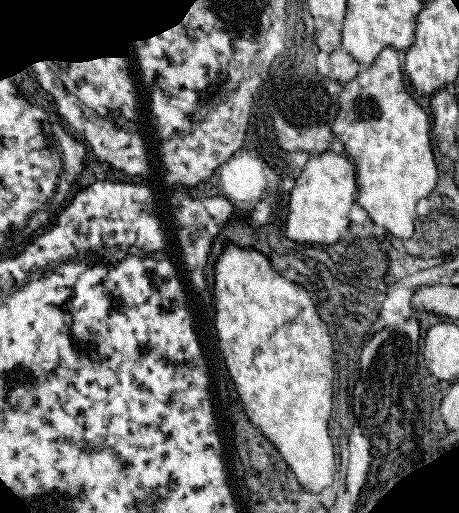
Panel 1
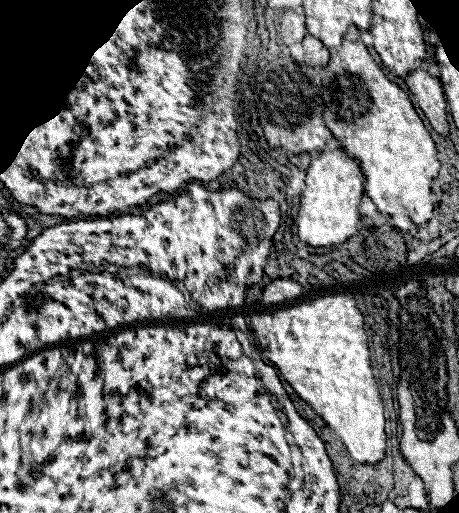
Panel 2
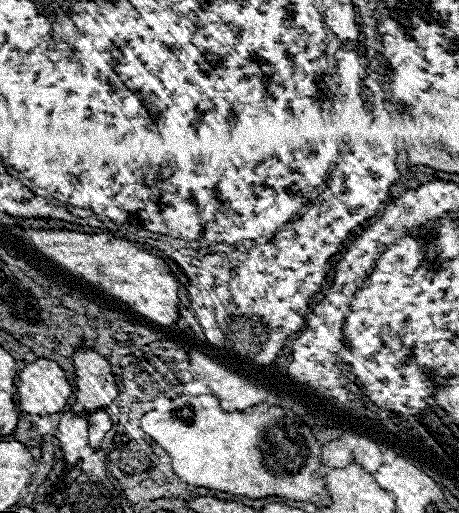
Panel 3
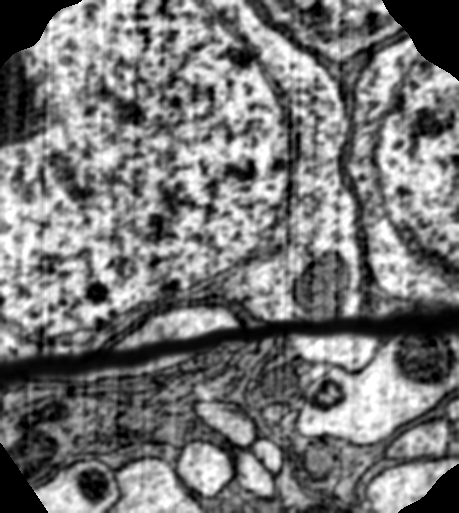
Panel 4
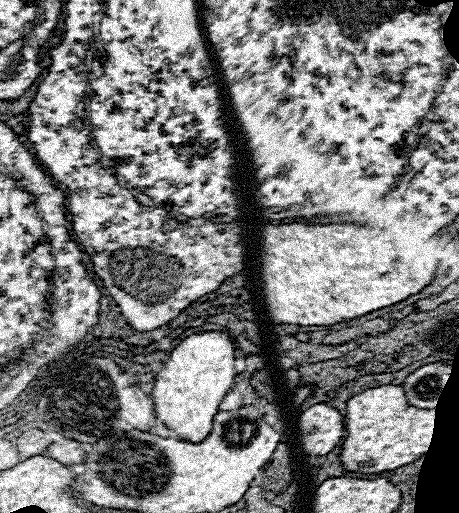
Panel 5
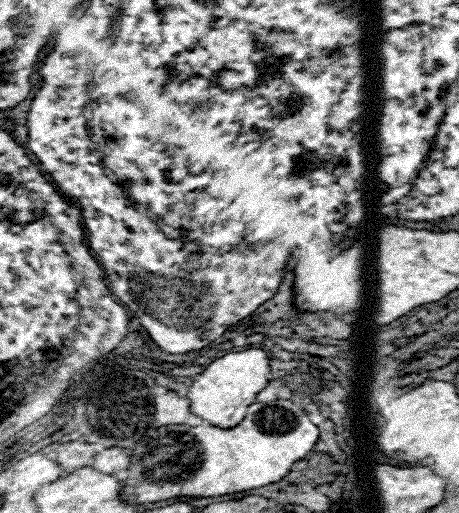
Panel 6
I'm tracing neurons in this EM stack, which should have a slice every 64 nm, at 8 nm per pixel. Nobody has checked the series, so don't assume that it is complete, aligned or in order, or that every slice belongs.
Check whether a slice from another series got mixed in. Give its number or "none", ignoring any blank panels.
none

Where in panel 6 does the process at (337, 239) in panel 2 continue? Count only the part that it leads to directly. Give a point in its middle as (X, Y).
(221, 393)

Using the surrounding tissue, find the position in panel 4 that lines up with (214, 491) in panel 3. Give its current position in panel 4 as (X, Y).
(402, 429)

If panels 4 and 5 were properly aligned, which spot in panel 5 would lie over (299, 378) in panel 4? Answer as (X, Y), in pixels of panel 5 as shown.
(247, 395)

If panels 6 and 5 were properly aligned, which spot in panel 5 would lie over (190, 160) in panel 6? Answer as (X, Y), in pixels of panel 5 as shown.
(168, 146)

